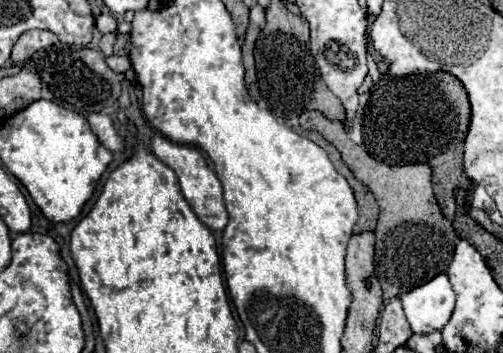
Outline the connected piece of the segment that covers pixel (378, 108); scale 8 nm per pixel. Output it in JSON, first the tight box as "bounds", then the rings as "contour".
{"bounds":[363,72,471,218],"contour":[[[431,72],[431,74],[415,74],[407,78],[393,78],[389,74],[381,74],[381,80],[373,84],[371,98],[363,110],[363,144],[367,152],[387,164],[411,164],[411,162],[427,162],[433,168],[435,180],[435,198],[441,206],[441,212],[447,218],[455,214],[455,196],[453,190],[457,186],[459,176],[463,174],[463,142],[467,136],[471,118],[471,106],[467,98],[467,90],[449,72]]]}

